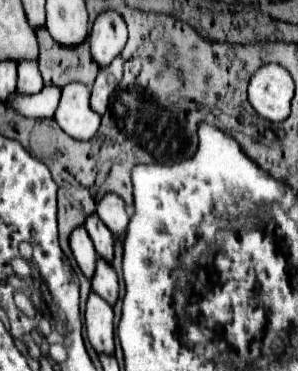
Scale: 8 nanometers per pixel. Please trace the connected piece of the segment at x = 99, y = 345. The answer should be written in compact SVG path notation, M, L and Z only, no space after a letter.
M90 292L88 304L86 304L86 314L84 314L84 324L86 324L86 334L96 350L96 354L114 354L114 328L112 328L114 312L112 306L108 306L98 294Z

